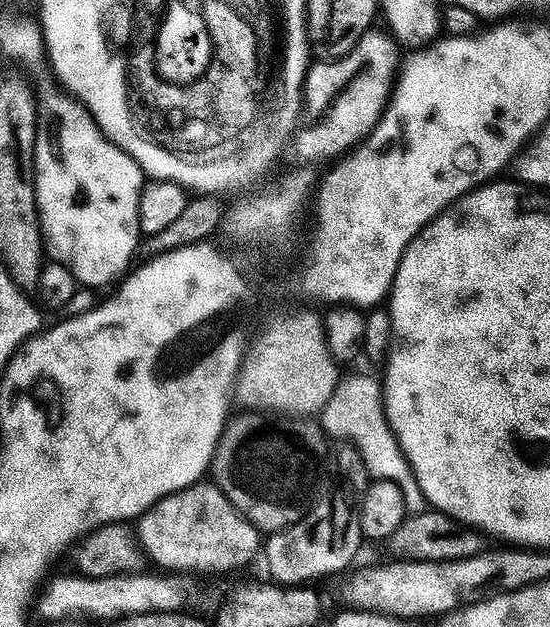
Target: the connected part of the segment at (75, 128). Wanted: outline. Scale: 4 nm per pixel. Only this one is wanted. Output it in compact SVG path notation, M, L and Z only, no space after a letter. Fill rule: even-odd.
M49 90L45 99L41 98L36 103L37 140L31 157L37 161L35 187L44 249L52 261L62 262L82 287L109 286L130 269L129 261L133 254L135 258L143 241L139 204L147 177L139 163L101 131L92 114L76 98L60 93ZM89 194L101 194L101 202L97 202L97 198L89 198Z

